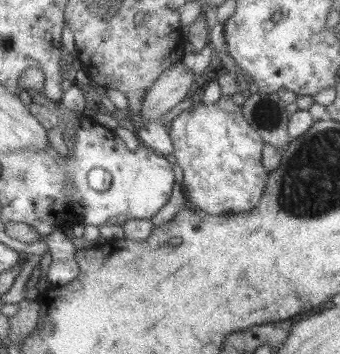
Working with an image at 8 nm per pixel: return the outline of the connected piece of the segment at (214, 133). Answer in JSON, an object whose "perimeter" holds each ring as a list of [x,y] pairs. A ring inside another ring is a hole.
{"perimeter":[[[221,94],[212,104],[195,99],[170,122],[169,134],[175,162],[182,171],[181,192],[186,201],[206,214],[216,216],[228,212],[247,212],[256,206],[267,183],[267,172],[261,161],[264,141],[243,117],[241,106],[237,106],[230,95]]]}

